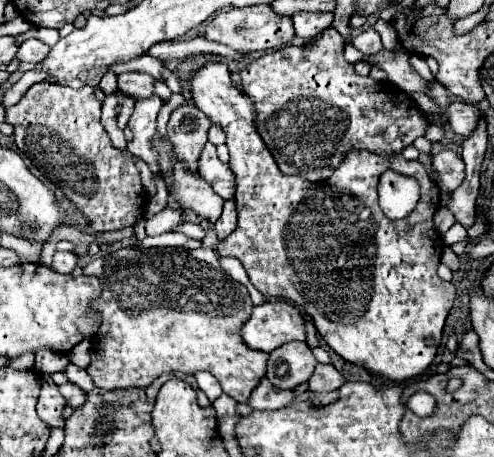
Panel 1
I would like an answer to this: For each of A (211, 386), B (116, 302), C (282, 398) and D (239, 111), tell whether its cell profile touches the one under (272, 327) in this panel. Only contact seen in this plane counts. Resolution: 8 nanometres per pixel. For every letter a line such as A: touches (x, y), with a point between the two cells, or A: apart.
A: apart
B: touches (243, 338)
C: apart
D: touches (294, 304)

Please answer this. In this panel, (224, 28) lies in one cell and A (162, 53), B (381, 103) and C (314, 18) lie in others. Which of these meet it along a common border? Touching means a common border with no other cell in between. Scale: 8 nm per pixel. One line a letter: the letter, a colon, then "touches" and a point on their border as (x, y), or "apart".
A: touches (222, 44)
B: touches (280, 48)
C: touches (293, 26)

